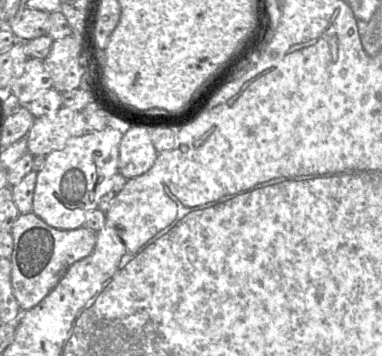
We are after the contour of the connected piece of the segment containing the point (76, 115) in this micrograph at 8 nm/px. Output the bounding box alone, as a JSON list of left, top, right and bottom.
[27,107,87,156]

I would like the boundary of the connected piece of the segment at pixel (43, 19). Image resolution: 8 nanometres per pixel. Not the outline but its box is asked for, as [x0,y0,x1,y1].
[7,8,50,41]

